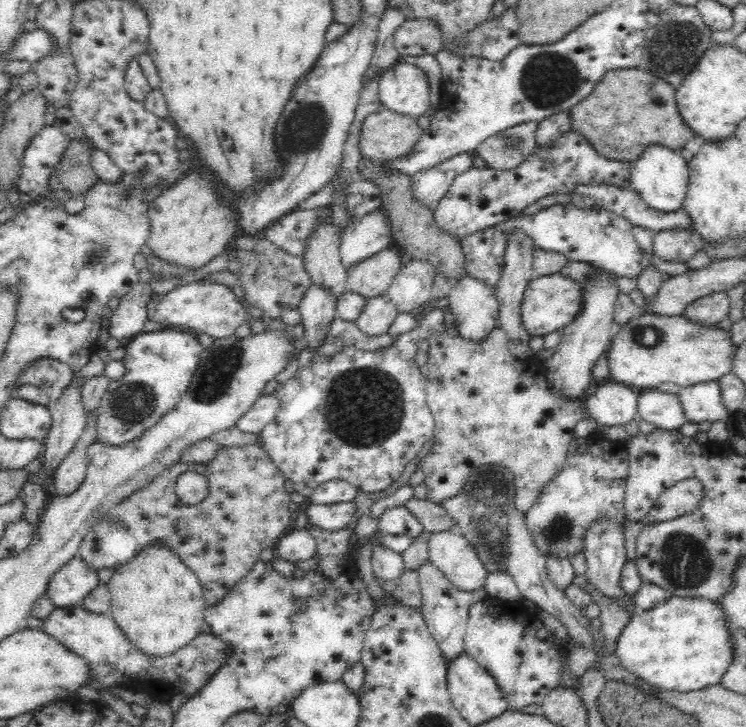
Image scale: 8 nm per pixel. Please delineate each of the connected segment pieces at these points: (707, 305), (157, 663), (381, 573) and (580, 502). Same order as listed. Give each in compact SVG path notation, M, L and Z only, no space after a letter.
M714 292L697 298L686 305L682 316L694 324L716 325L729 311L729 298L726 292Z
M72 606L72 607L54 607L53 611L50 612L46 618L41 619L41 628L50 638L57 640L62 646L65 646L69 649L70 652L81 656L86 661L86 666L88 667L88 673L90 673L90 678L98 680L100 684L104 687L116 688L117 686L126 686L128 684L128 688L132 688L132 686L148 686L148 688L152 688L158 680L160 682L164 682L168 684L168 688L176 688L178 691L182 691L185 694L184 699L188 695L193 695L201 686L206 684L206 681L210 679L212 676L218 672L219 666L226 660L226 657L229 655L229 648L214 634L209 633L200 633L194 640L190 641L190 644L187 644L185 647L179 648L174 654L166 655L166 656L148 656L143 652L140 652L137 648L134 648L129 642L128 639L124 636L124 633L118 628L117 623L113 620L110 614L98 614L95 612L90 612L86 610L82 606Z
M380 543L374 545L371 564L373 566L374 578L378 584L382 582L397 582L400 575L405 571L402 553L394 552Z
M594 432L586 438L575 437L572 445L568 448L568 455L565 461L563 472L555 475L548 484L538 500L524 513L524 518L538 549L546 556L571 558L577 551L583 550L582 541L590 523L601 516L616 519L621 526L626 518L625 509L625 488L629 472L629 455L626 454L626 447L620 441L609 441L599 432Z

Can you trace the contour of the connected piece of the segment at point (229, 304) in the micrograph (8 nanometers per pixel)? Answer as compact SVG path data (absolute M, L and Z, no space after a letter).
M205 280L179 285L164 294L153 292L146 301L146 314L150 322L165 326L182 324L198 333L205 332L215 339L233 337L236 328L246 323L248 318L246 307L236 299L233 289L224 284Z

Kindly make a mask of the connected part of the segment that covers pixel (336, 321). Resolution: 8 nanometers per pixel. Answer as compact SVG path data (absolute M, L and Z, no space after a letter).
M336 315L330 321L327 333L341 340L344 345L352 345L359 349L374 350L392 342L389 333L370 336L362 332L354 321L340 318Z

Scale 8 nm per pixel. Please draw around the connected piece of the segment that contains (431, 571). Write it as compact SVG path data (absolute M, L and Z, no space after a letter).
M429 559L420 565L418 571L419 585L422 593L421 611L430 632L438 641L438 646L441 648L447 662L447 660L464 651L463 636L467 627L470 606L482 600L488 594L483 586L475 588L473 591L461 591Z

